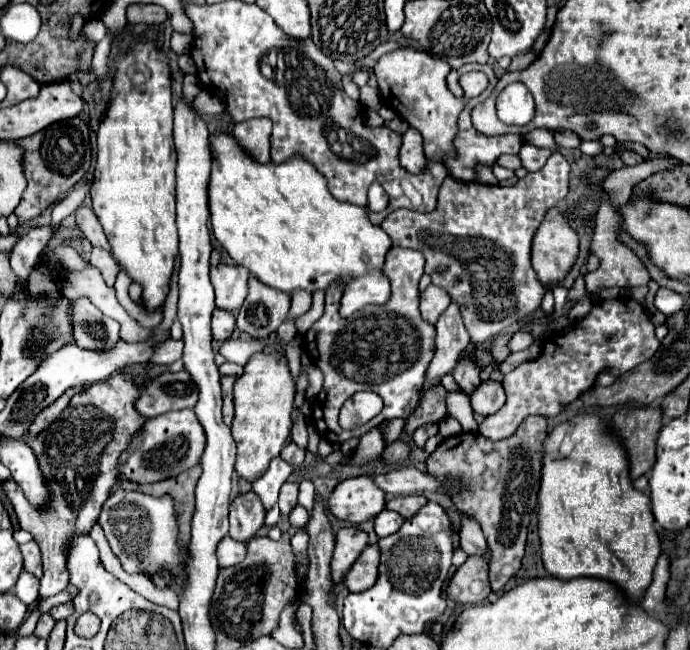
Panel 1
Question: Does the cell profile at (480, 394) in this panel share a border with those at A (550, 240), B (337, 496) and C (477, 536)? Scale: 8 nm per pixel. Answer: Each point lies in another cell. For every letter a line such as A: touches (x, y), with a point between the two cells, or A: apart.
A: apart
B: apart
C: apart

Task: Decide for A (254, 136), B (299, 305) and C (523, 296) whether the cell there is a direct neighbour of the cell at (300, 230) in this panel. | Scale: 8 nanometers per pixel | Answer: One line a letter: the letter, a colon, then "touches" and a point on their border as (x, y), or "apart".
A: touches (248, 153)
B: touches (302, 289)
C: touches (387, 234)

